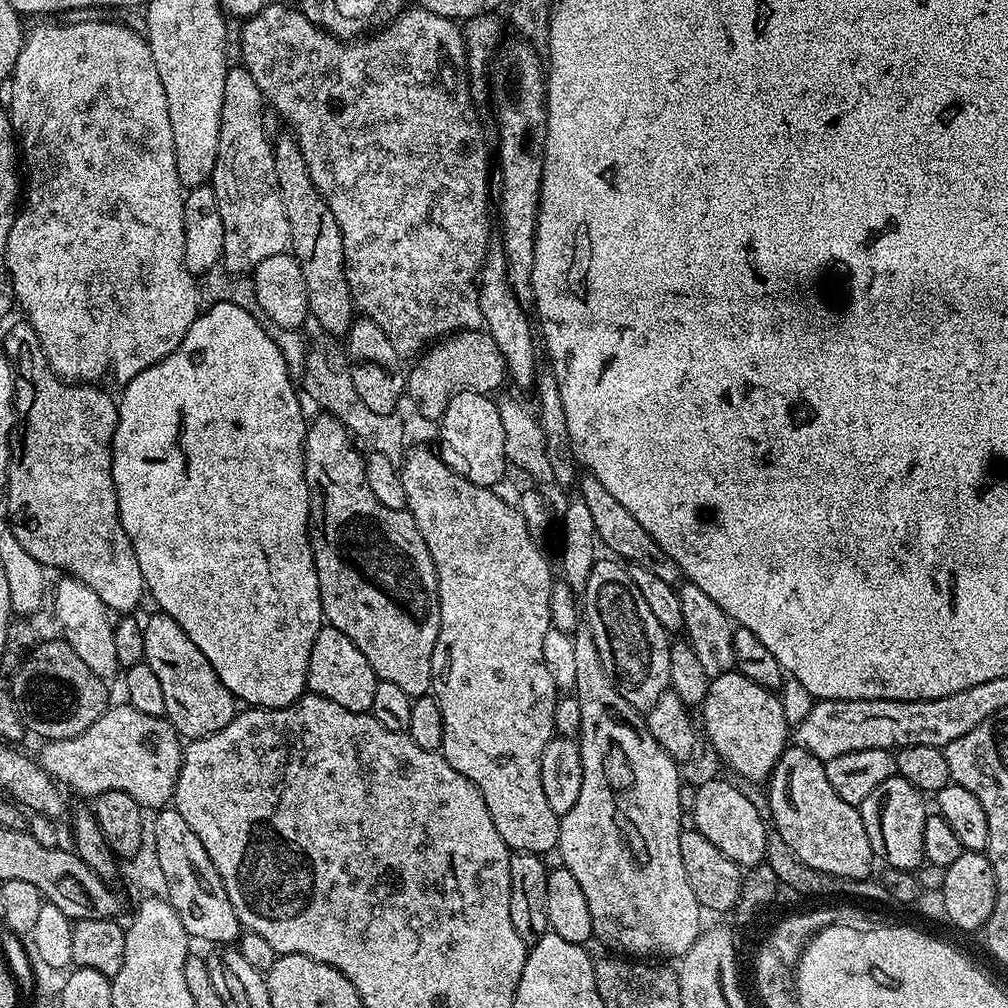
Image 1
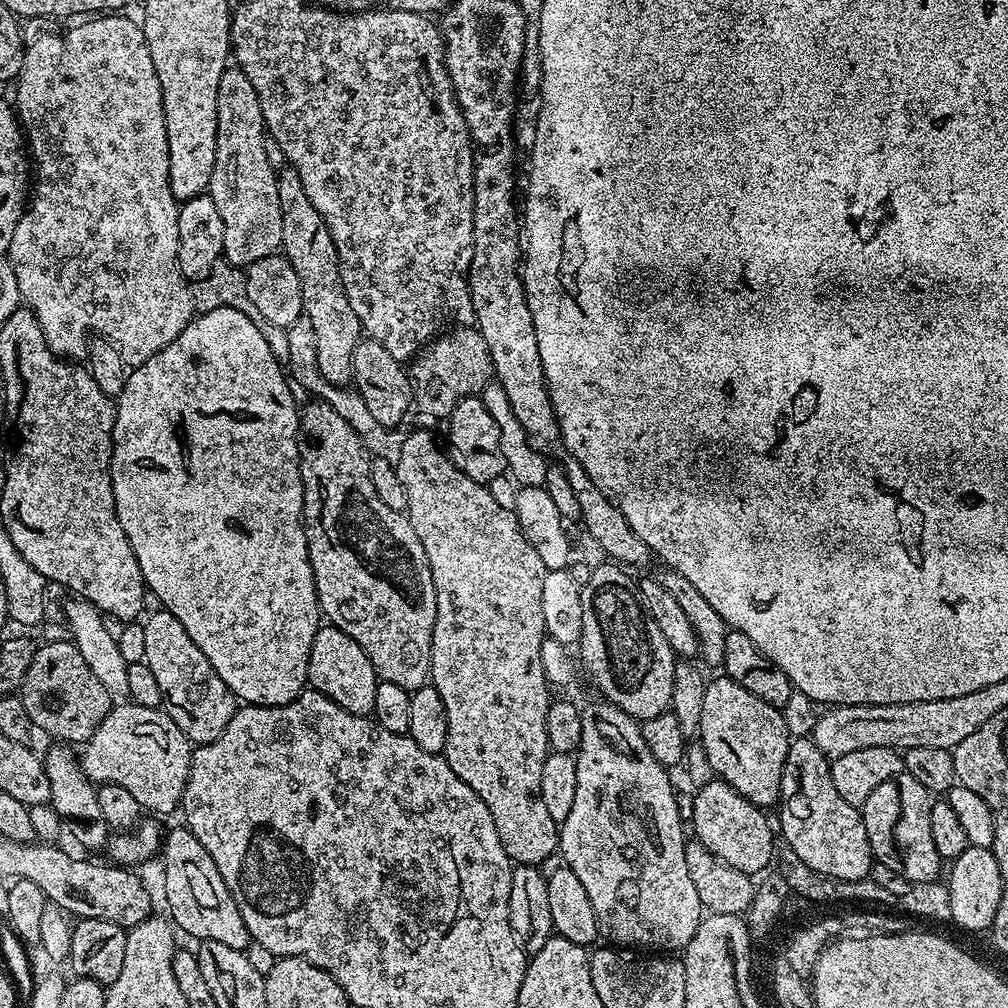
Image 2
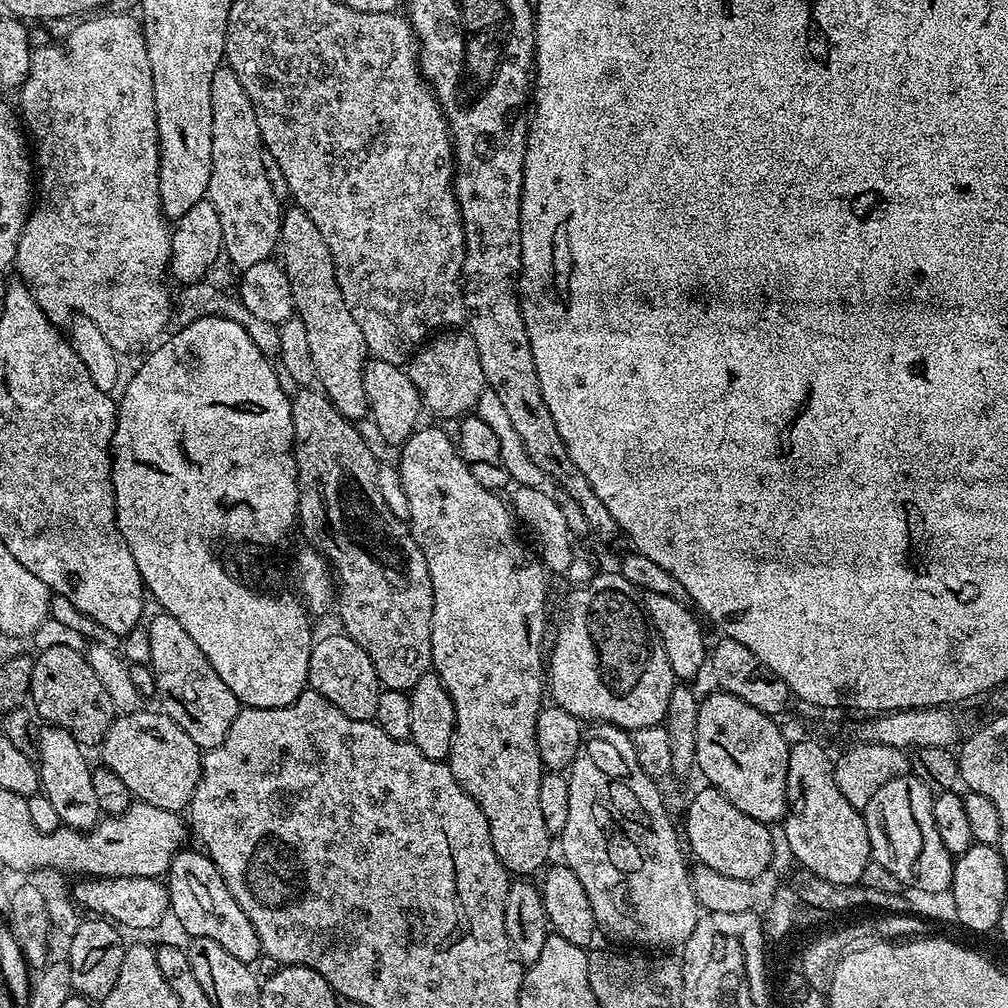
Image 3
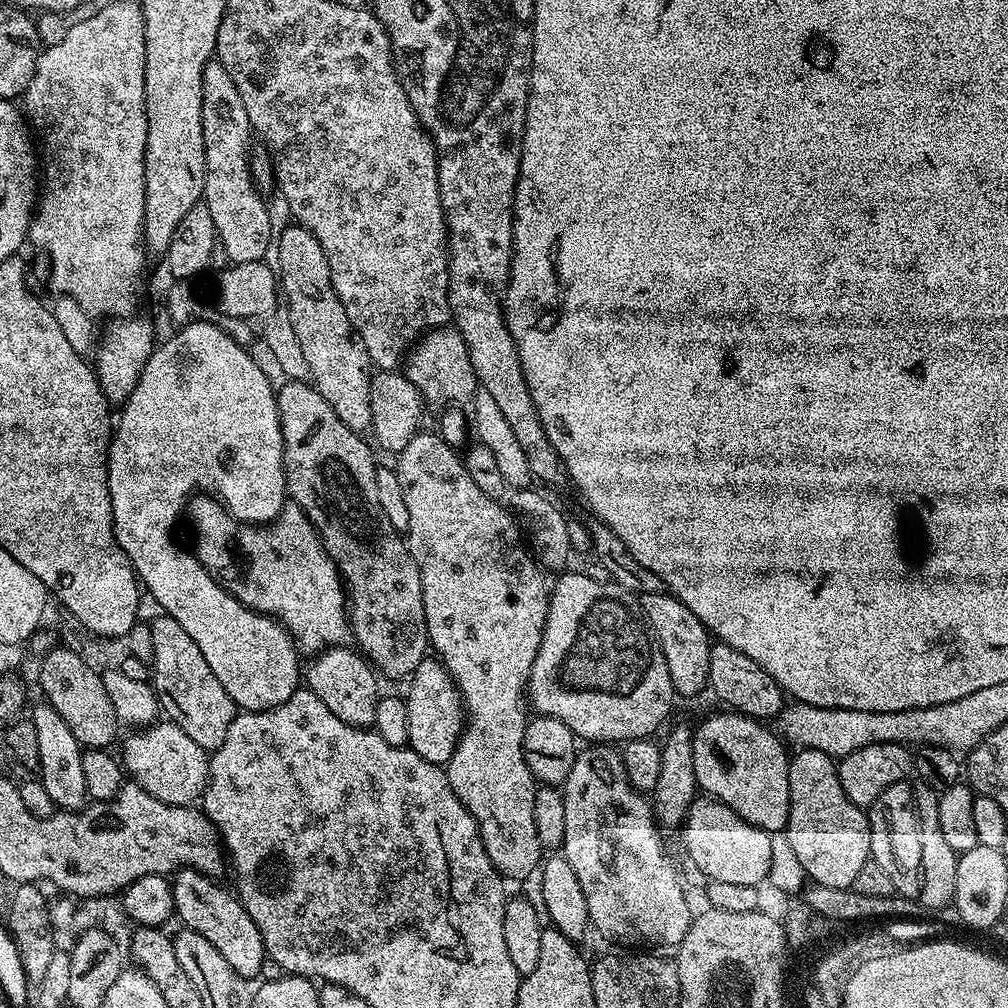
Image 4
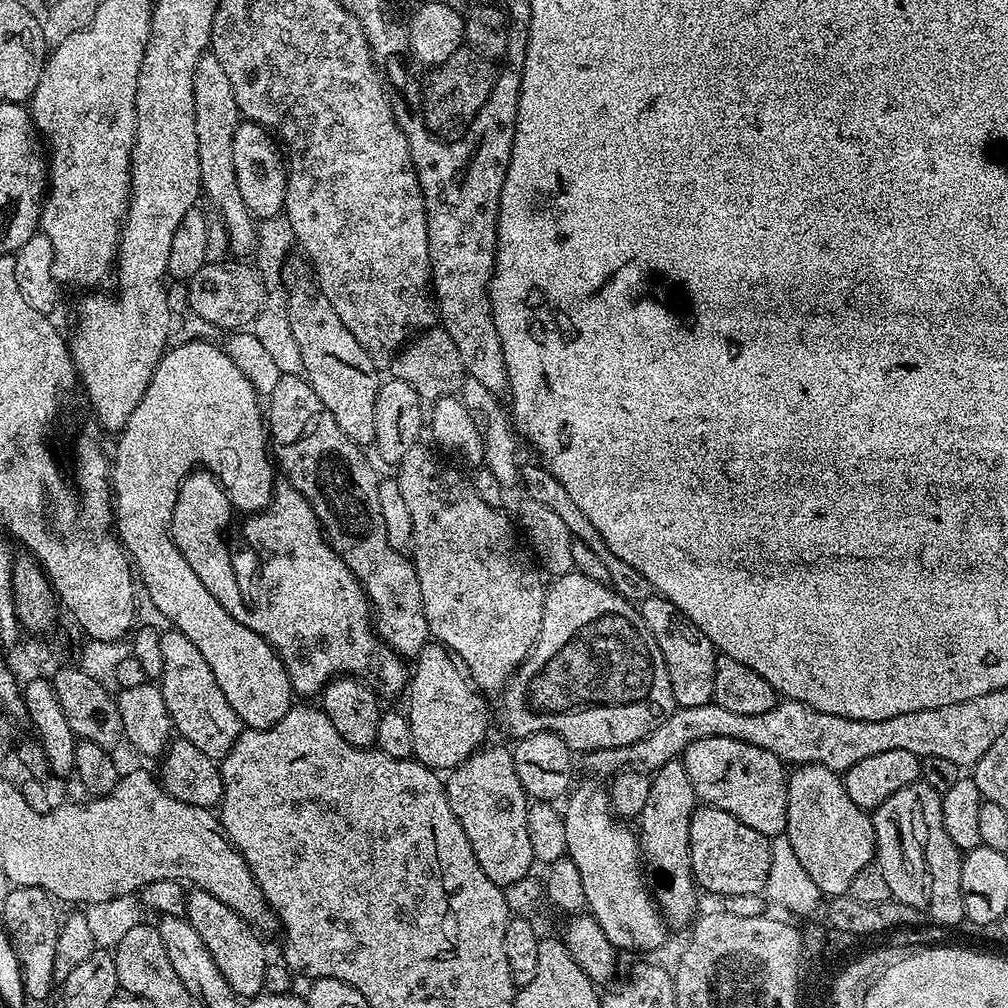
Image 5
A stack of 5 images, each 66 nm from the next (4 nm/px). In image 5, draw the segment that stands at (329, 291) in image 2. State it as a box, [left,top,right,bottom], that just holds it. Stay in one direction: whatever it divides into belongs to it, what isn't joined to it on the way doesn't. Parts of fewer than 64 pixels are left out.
[280,255,382,446]

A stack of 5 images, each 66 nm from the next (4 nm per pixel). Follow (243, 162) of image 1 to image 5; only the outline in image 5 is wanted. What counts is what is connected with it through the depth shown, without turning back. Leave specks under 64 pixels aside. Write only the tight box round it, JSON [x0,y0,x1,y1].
[194,56,258,253]

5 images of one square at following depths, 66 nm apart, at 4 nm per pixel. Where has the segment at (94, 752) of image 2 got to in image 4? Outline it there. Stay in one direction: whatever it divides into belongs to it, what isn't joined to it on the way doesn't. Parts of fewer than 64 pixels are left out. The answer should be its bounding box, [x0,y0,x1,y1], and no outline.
[122,722,209,808]

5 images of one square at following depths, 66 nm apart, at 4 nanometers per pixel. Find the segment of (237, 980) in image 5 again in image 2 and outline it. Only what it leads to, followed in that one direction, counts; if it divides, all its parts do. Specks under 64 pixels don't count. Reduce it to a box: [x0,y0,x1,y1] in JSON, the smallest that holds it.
[162,826,253,952]

